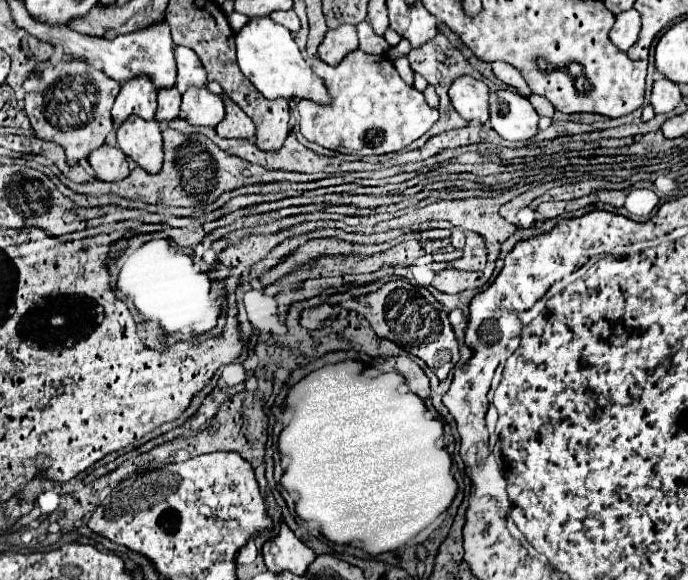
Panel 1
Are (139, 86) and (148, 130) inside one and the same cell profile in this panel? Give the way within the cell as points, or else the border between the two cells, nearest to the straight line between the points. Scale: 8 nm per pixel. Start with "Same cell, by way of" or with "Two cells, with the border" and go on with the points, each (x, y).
Two cells, with the border (116, 127), (120, 126), (123, 122), (126, 122), (126, 119), (129, 119), (132, 115), (138, 115), (139, 118), (145, 120), (152, 120), (155, 118)

